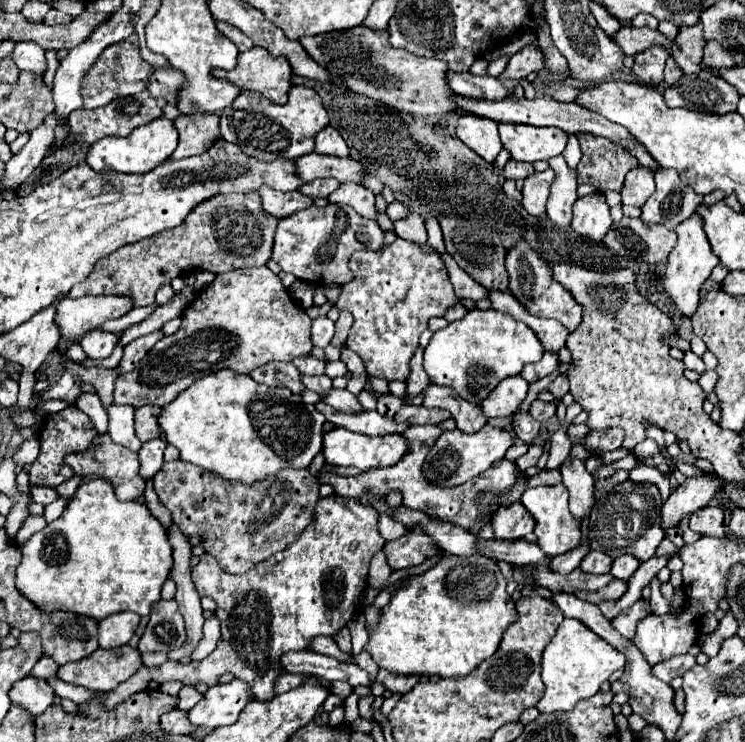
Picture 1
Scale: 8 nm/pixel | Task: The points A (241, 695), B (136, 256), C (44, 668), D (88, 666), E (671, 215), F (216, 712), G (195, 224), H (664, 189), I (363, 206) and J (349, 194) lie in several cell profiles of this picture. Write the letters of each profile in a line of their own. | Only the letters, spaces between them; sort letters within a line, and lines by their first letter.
A F
B G
C
D
E H
I J

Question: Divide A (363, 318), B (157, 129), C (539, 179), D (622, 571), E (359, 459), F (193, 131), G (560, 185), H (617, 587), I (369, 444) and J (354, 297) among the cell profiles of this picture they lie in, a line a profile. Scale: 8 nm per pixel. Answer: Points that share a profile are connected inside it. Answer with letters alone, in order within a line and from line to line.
A J
B
C
D
E I
F
G
H

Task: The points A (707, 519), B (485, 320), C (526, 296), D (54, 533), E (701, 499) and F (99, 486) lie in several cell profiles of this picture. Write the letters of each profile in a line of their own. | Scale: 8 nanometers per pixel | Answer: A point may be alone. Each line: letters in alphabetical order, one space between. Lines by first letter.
A
B
C
D F
E

